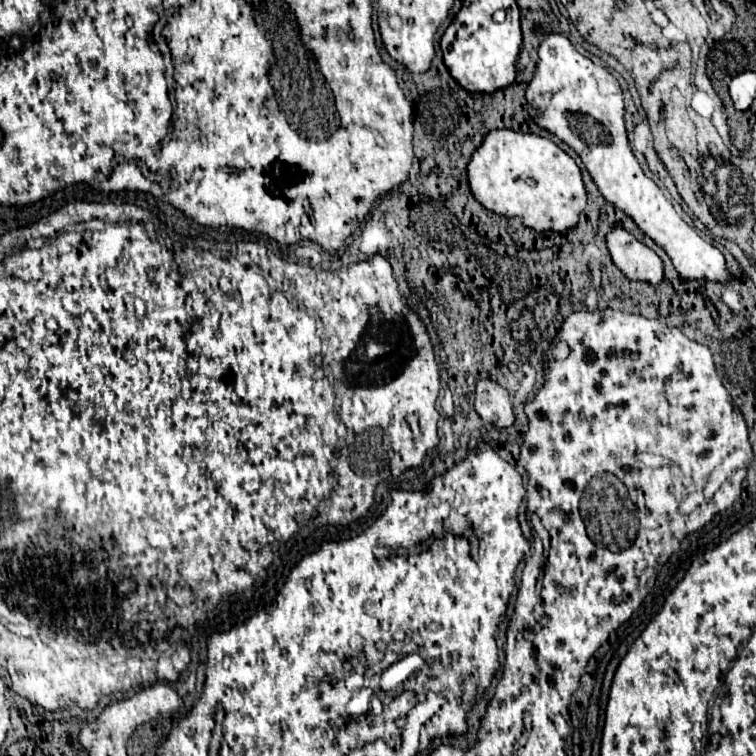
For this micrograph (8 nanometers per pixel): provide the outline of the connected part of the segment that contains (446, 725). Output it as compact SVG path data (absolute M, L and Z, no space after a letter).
M446 702L438 714L434 714L420 733L421 749L426 749L432 738L444 734L465 734L468 731L467 714L472 706L462 702Z

